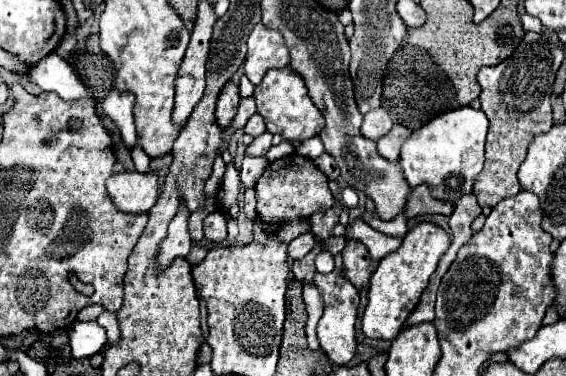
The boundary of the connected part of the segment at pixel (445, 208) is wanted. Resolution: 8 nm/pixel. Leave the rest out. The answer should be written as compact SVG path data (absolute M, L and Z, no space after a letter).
M419 185L413 189L409 195L407 207L405 207L405 217L413 219L417 215L427 215L427 213L439 213L439 215L451 215L453 207L451 203L441 203L429 193L427 185Z

